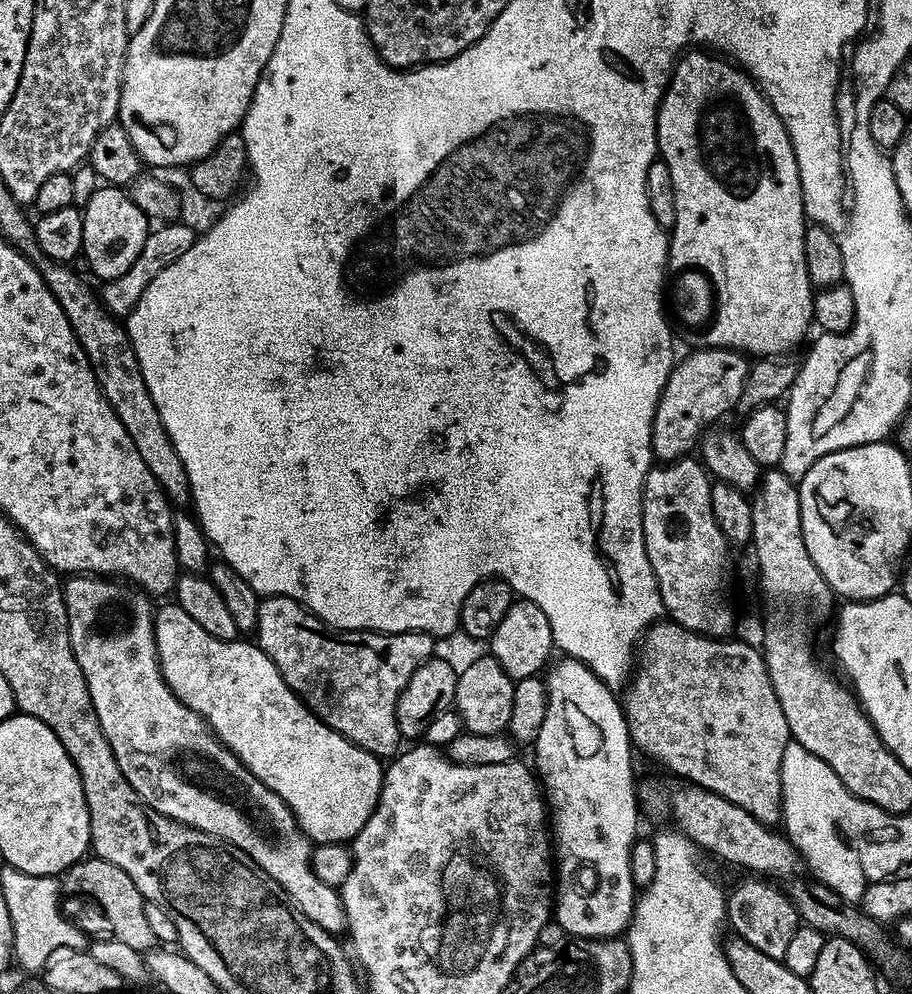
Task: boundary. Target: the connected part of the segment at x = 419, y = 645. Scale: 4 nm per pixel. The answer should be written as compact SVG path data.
M265 596L258 606L254 640L276 663L288 684L348 684L314 704L315 711L332 729L377 758L392 758L401 751L396 697L414 670L433 659L434 640L428 633L347 632L323 624L289 596Z

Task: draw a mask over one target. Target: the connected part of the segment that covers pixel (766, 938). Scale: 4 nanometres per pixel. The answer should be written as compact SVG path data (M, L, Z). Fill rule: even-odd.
M748 878L737 886L733 892L729 891L726 896L726 920L732 923L732 932L741 936L750 946L762 950L775 960L783 960L790 938L802 927L800 916L792 901L788 899L783 891L775 888L775 883L764 878ZM770 883L770 884L767 884Z

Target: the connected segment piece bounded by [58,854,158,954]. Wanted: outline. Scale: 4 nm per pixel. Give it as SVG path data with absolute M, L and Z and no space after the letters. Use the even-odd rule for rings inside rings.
M95 854L79 860L74 866L70 866L66 871L60 873L60 890L68 898L89 898L96 899L96 908L106 914L108 928L111 935L118 942L124 942L131 949L147 954L157 947L158 941L154 930L150 930L150 924L146 922L146 903L144 895L130 882L130 877L114 862L106 862L102 857Z

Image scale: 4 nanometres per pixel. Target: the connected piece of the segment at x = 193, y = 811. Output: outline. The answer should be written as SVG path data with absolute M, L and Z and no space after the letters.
M99 574L69 575L63 581L62 587L64 589L64 605L68 615L70 646L74 650L74 658L78 658L78 666L82 666L82 674L86 678L86 686L90 690L90 698L94 702L98 722L102 726L102 734L106 734L106 742L110 742L110 750L114 750L114 758L118 762L122 774L130 782L130 786L134 786L134 790L141 800L149 808L161 812L163 816L169 816L171 820L177 820L179 824L184 824L188 828L197 828L200 832L205 832L226 841L228 844L233 844L238 850L242 850L247 856L254 858L256 867L266 874L270 874L270 878L274 878L274 882L278 882L278 886L282 886L282 890L288 895L288 899L292 901L297 912L306 914L306 918L310 918L310 922L314 922L326 933L343 933L346 928L346 921L344 907L340 902L340 893L333 885L322 882L322 878L318 878L318 874L311 868L314 845L300 831L296 816L292 809L288 807L288 803L278 794L274 794L274 790L270 790L261 780L254 778L252 771L217 738L216 733L204 721L204 717L199 712L194 711L193 708L187 708L183 701L172 693L168 683L164 681L164 676L160 672L160 661L156 659L156 617L154 615L153 597L131 582L125 582L120 578L105 578Z

